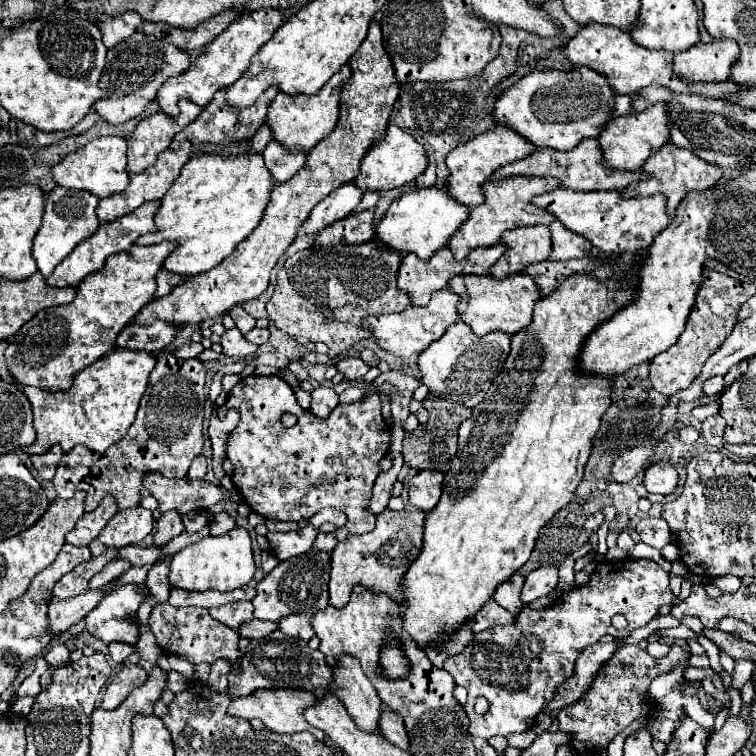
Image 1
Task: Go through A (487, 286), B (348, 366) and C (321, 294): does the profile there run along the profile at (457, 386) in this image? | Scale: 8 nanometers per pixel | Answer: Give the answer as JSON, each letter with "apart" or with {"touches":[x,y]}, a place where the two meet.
{"A":{"touches":[484,333]},"B":"apart","C":"apart"}

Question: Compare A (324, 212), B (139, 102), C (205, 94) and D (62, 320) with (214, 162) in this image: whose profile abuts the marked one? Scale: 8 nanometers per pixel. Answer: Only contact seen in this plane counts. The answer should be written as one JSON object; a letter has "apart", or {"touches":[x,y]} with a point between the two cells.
{"A":"apart","B":"apart","C":"apart","D":{"touches":[160,242]}}

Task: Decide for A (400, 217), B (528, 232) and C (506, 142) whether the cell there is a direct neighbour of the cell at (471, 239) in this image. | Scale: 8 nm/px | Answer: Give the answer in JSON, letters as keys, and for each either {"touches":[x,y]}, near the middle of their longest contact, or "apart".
{"A":{"touches":[460,227]},"B":{"touches":[523,225]},"C":{"touches":[482,194]}}

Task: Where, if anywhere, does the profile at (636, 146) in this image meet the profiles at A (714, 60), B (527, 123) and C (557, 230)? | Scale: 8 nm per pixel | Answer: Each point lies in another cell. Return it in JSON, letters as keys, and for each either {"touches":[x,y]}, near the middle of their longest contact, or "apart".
{"A":"apart","B":{"touches":[605,126]},"C":"apart"}

